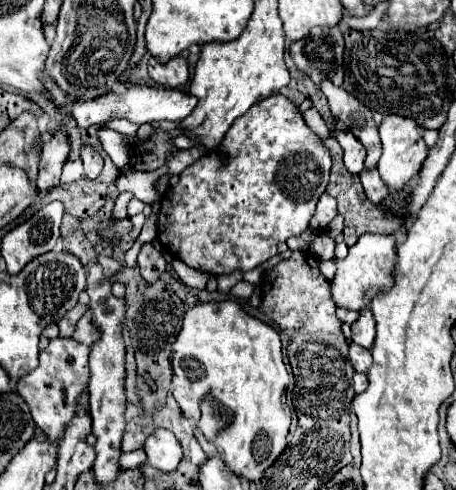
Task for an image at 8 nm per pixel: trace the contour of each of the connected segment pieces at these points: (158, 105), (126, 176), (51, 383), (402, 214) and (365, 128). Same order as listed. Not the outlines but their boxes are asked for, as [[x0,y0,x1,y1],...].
[[71,83,197,129],[116,161,168,205],[17,339,89,441],[321,137,407,247],[321,81,381,169]]

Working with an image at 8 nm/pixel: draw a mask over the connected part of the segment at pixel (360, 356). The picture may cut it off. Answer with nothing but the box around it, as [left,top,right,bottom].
[349,343,371,373]

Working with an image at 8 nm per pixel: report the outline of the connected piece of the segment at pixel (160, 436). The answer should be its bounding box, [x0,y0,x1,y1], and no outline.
[143,427,181,471]

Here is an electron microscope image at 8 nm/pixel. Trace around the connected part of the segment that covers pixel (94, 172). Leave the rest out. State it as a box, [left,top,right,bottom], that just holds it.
[81,147,103,179]

